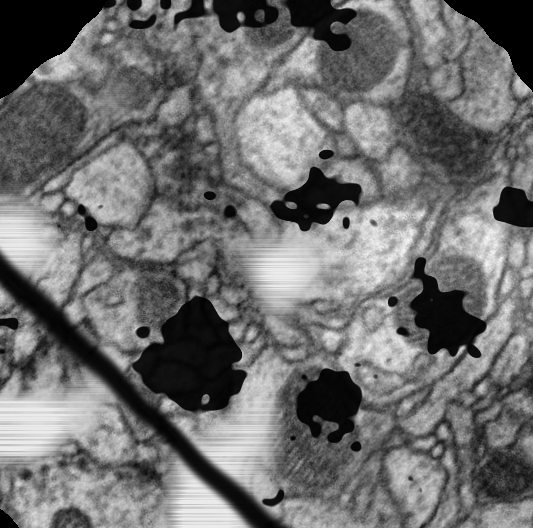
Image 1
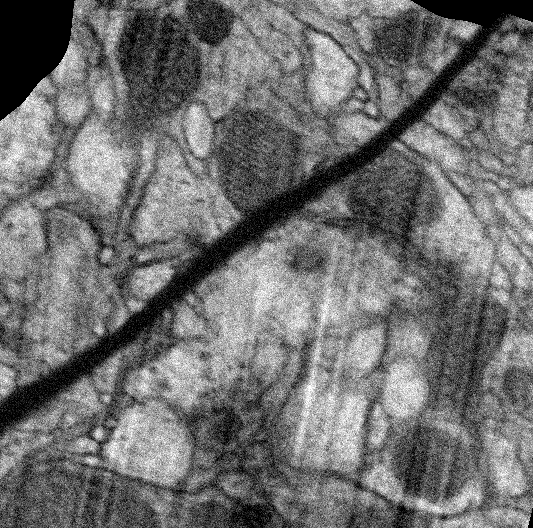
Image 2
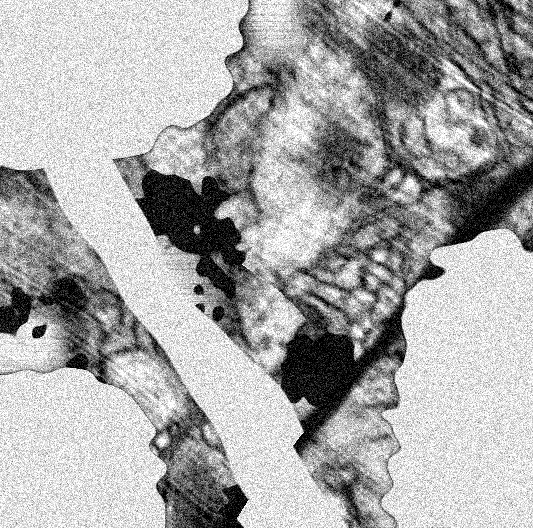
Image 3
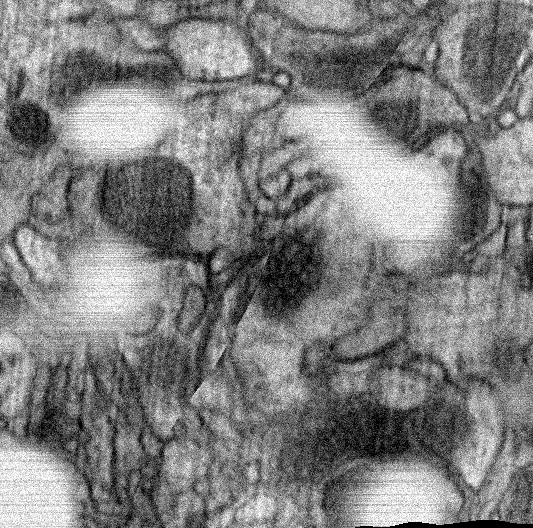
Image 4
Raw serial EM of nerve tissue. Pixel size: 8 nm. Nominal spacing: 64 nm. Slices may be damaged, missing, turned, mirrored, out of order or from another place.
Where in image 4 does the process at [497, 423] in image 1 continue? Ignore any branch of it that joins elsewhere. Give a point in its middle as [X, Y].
[25, 326]

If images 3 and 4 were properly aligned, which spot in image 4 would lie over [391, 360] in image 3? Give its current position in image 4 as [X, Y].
[270, 63]

